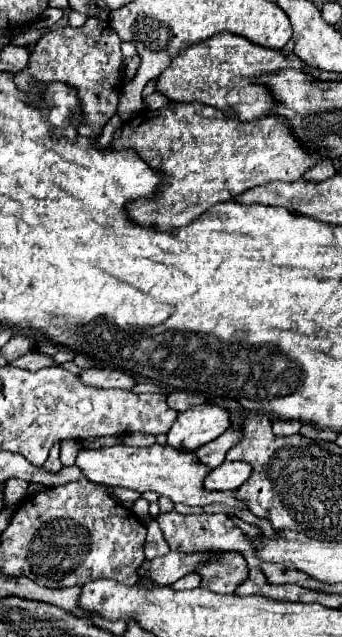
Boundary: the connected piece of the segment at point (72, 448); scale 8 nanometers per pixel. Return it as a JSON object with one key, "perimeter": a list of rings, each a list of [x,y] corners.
{"perimeter":[[[64,440],[60,446],[60,460],[63,466],[72,466],[75,464],[77,454],[83,446],[79,441]]]}

